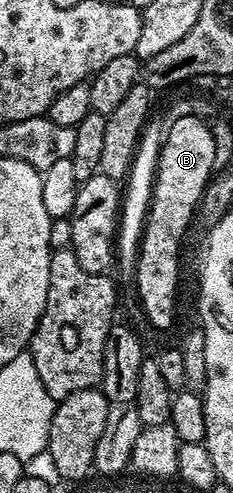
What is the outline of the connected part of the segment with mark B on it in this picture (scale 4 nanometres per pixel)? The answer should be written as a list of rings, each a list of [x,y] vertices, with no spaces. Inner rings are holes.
[[[196,116],[180,118],[170,127],[160,148],[152,200],[139,241],[134,286],[135,292],[140,292],[139,305],[153,330],[164,329],[172,321],[178,296],[172,281],[179,281],[176,278],[176,237],[180,237],[184,221],[190,221],[196,193],[202,193],[214,173],[214,139],[209,126],[207,120]]]

